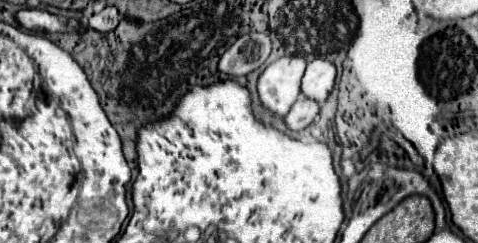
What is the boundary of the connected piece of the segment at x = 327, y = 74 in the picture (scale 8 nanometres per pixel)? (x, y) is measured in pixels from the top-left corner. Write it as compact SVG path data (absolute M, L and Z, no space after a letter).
M314 59L308 63L302 81L302 93L324 103L336 83L336 65L328 59Z

